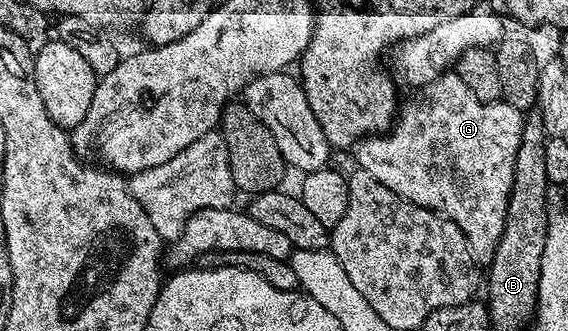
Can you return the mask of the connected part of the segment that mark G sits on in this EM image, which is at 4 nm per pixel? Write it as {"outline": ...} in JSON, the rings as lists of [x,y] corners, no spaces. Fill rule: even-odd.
{"outline":[[[442,72],[420,91],[418,98],[400,107],[395,121],[380,136],[362,138],[355,147],[356,165],[371,172],[379,184],[391,188],[400,198],[451,219],[463,232],[469,251],[478,263],[489,264],[504,230],[513,165],[521,138],[522,111],[500,102],[480,102],[456,72]]]}

